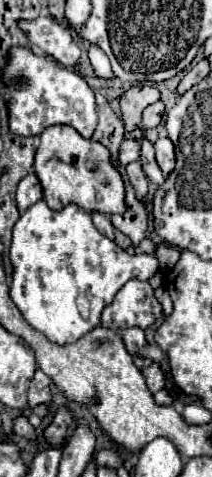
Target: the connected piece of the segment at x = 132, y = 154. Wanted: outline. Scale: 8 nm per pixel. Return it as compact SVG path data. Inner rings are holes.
M131 137L131 139L125 139L119 147L119 161L121 165L129 165L131 161L137 161L141 155L141 141Z

